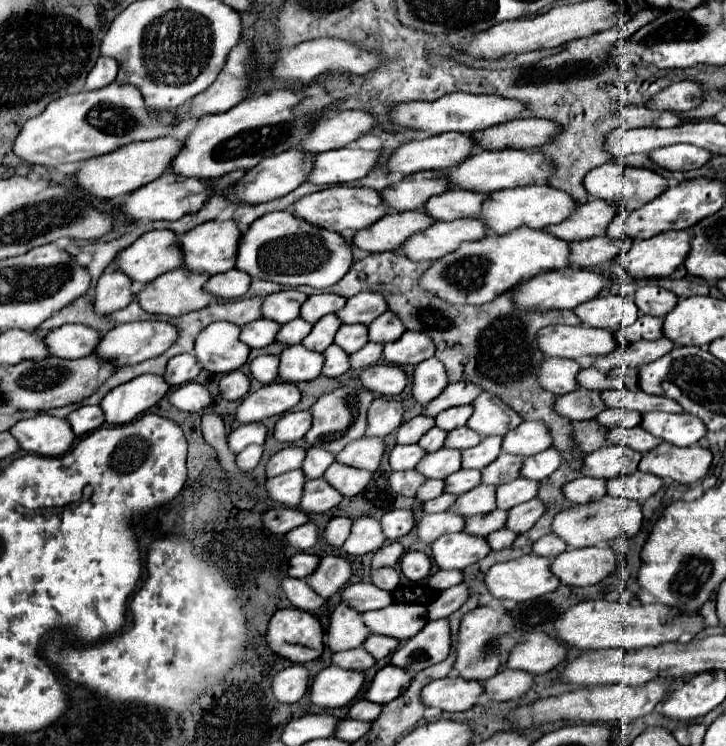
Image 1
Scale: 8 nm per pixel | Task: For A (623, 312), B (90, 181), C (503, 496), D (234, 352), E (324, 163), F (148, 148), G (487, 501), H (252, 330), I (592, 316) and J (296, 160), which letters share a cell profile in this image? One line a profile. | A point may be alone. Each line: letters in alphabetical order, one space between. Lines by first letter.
A I
B F
C
D
E
G
H
J

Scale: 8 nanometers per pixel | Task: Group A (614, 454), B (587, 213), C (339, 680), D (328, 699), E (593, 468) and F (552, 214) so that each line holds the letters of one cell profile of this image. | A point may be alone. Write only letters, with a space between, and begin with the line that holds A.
A E
B
C D
F

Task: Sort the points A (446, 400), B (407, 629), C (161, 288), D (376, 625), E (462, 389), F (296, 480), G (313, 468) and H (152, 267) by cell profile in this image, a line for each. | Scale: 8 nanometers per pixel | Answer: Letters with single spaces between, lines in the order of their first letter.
A E
B D
C
F
G
H

